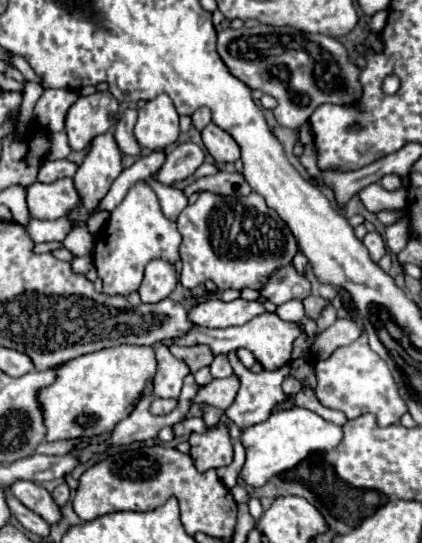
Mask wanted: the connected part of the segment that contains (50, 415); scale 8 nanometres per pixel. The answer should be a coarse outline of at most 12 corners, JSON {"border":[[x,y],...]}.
{"border":[[152,346],[64,362],[38,390],[46,442],[100,438],[152,388]]}

